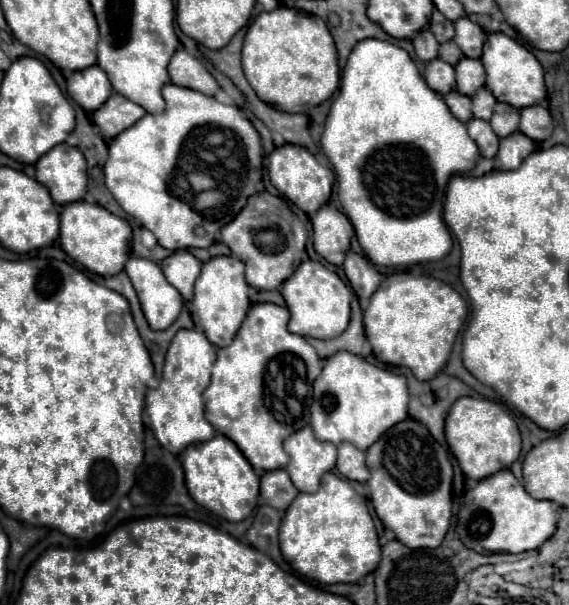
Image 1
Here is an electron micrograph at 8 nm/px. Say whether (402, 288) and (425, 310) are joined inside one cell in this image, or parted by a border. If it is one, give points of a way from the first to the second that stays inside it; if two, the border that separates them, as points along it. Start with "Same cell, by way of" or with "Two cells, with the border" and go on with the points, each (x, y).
Same cell, by way of (418, 290), (434, 306)

